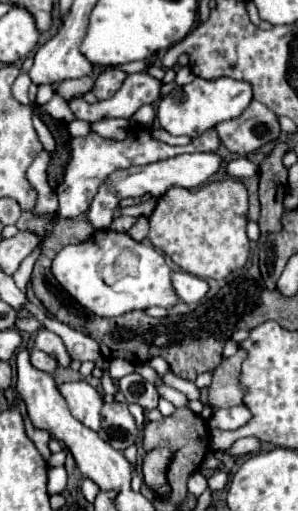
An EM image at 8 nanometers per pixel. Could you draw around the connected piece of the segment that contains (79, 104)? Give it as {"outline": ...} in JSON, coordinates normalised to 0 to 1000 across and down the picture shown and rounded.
{"outline":[[[443,143],[423,151],[416,166],[389,178],[383,190],[329,202],[292,202],[279,192],[248,192],[248,202],[228,202],[242,221],[255,221],[255,231],[302,241],[342,237],[342,233],[376,233],[376,229],[409,229],[436,233],[477,205],[510,205],[537,194],[537,170],[544,162],[483,143]]]}

